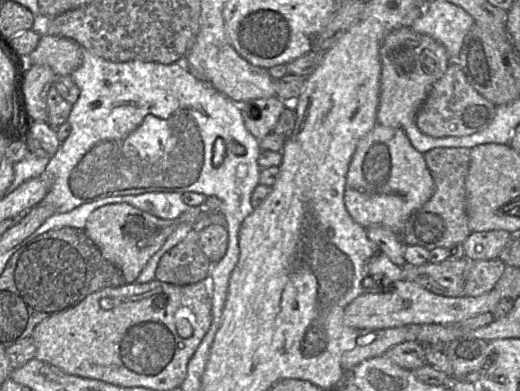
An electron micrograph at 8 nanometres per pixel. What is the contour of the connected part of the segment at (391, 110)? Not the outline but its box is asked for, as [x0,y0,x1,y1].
[377,26,451,128]

